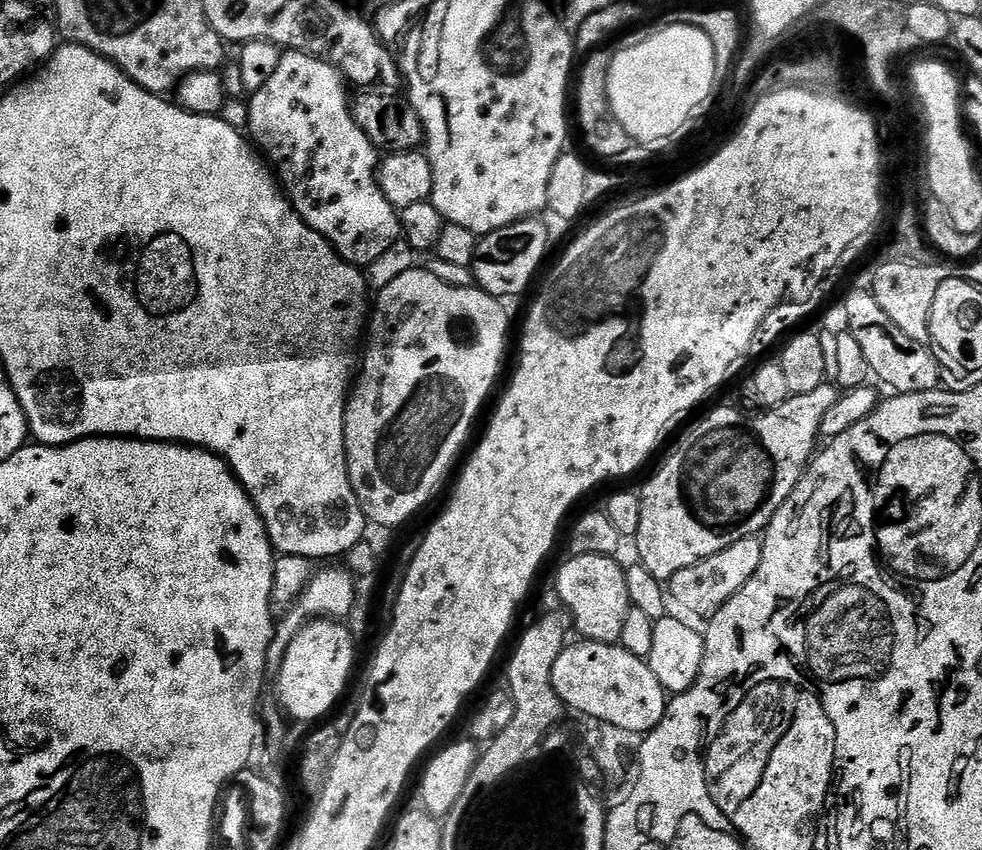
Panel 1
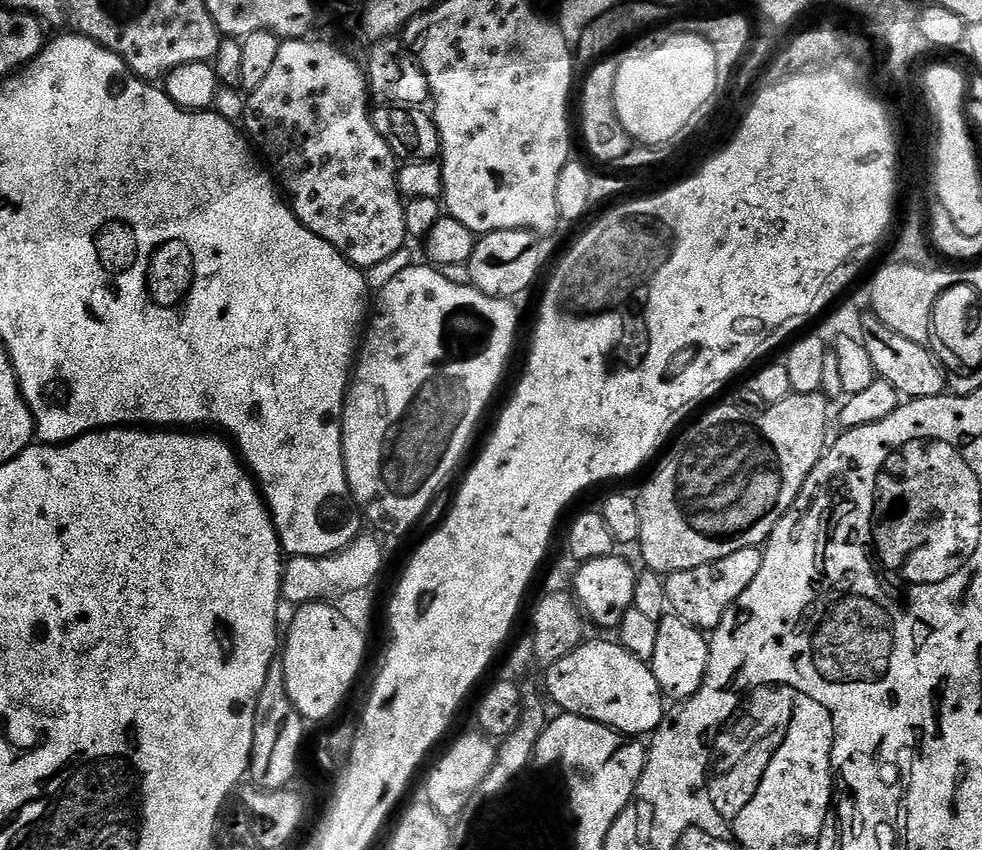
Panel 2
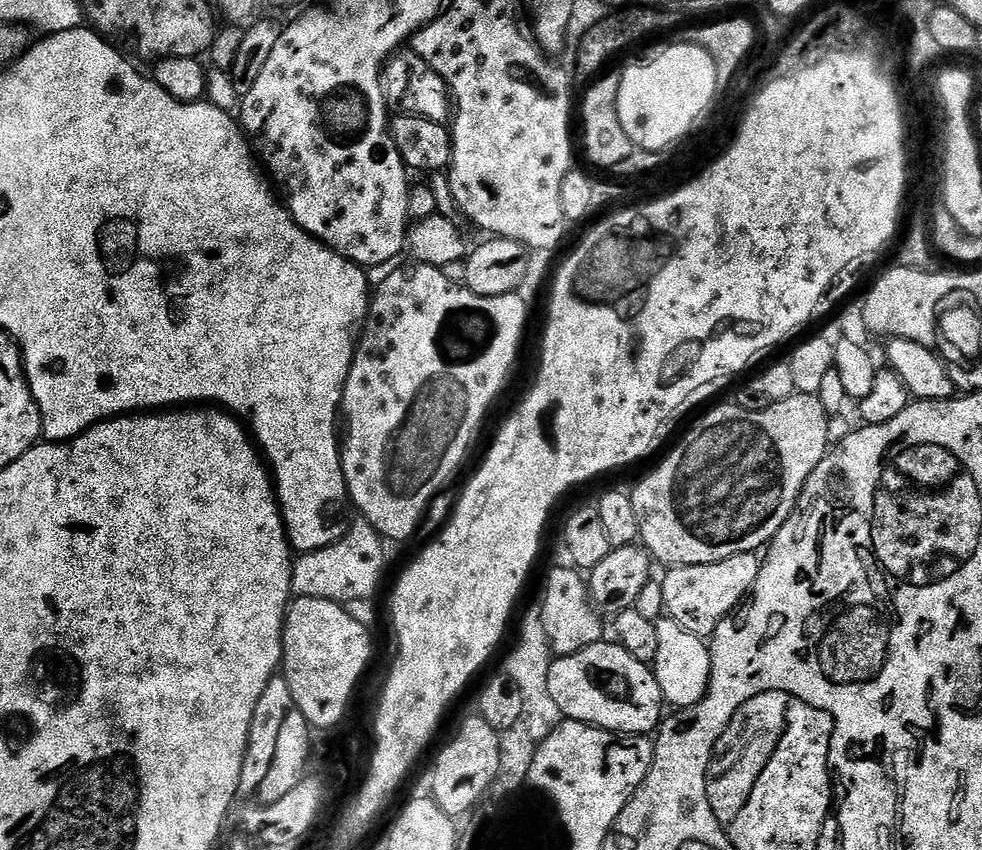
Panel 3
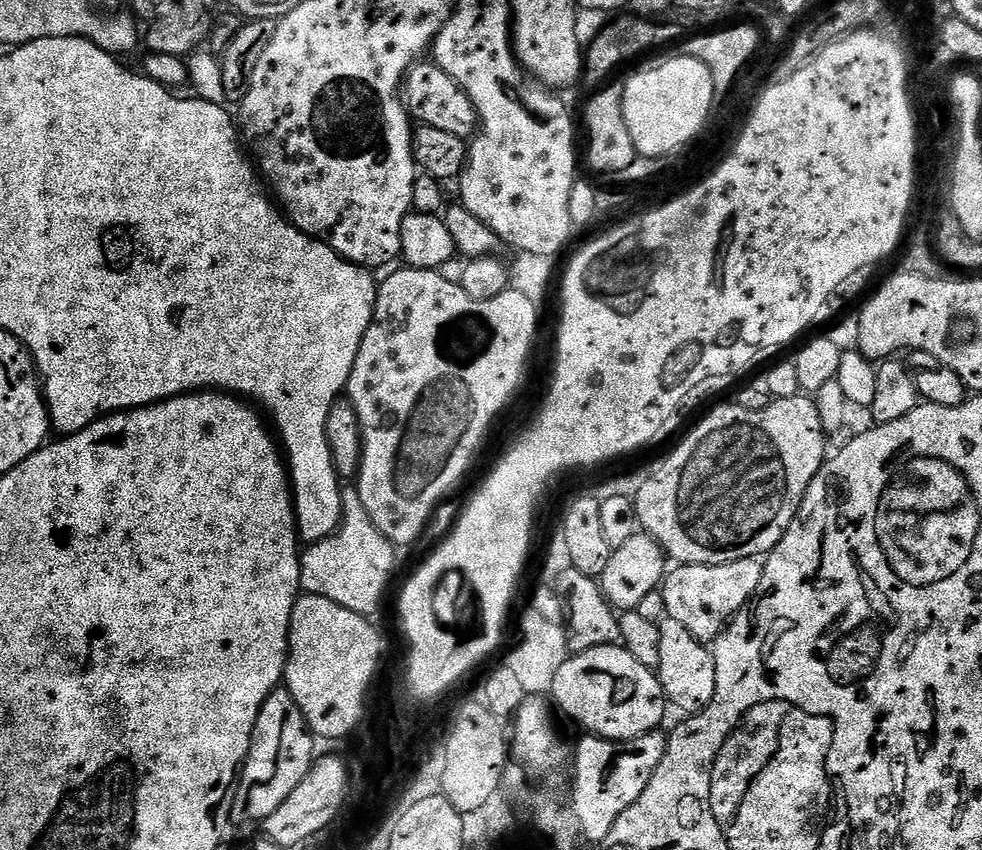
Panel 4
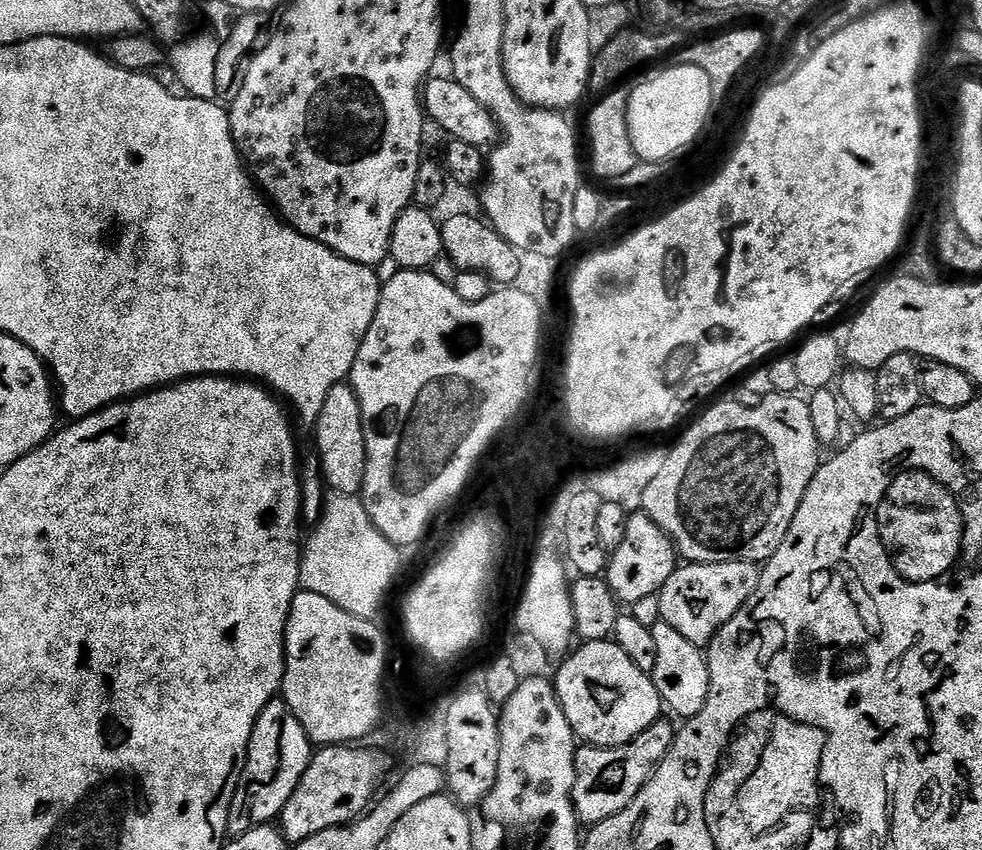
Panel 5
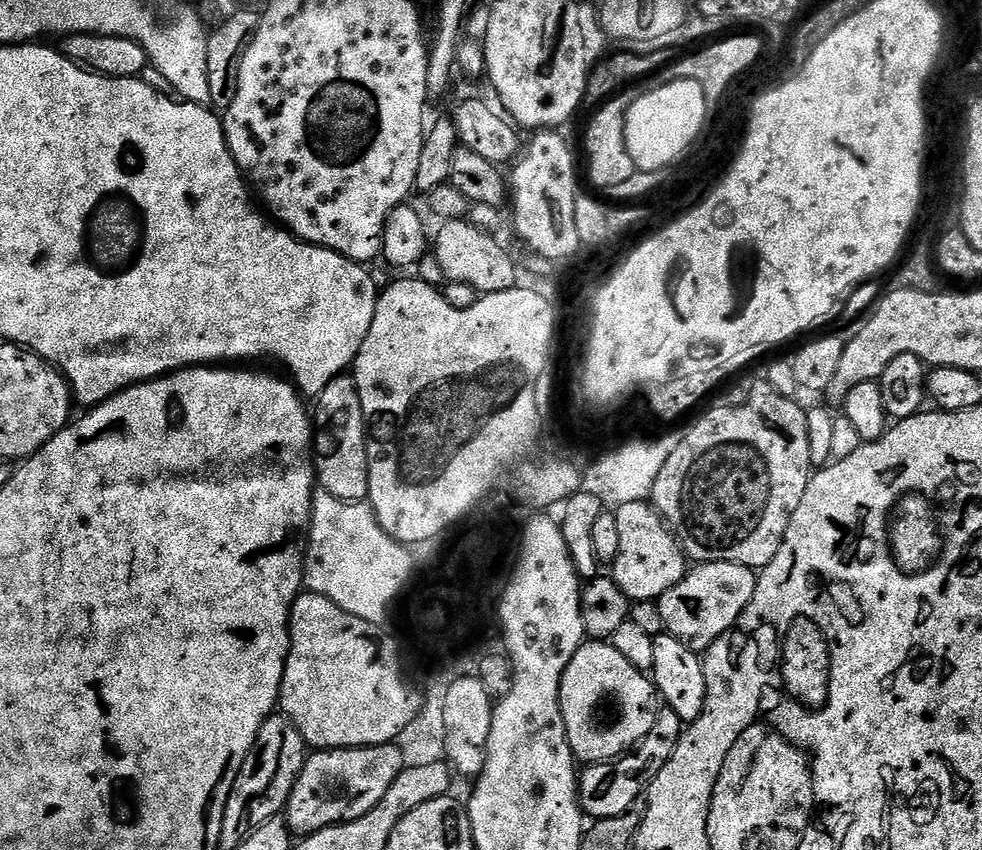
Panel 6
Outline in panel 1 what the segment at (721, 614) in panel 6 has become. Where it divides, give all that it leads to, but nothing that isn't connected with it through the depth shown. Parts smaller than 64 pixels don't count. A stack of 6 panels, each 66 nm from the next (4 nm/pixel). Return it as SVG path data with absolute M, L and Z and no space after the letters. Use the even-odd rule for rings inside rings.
M760 536L742 538L726 546L726 550L718 550L718 554L710 554L710 558L702 558L702 562L678 570L678 574L674 574L666 584L671 603L675 607L677 604L681 613L689 612L684 613L689 617L713 616L726 602L730 602L730 598L734 598L734 594L738 594L738 590L742 590L742 586L746 586L746 582L750 582L750 578L754 578L762 562L763 549L764 541Z

